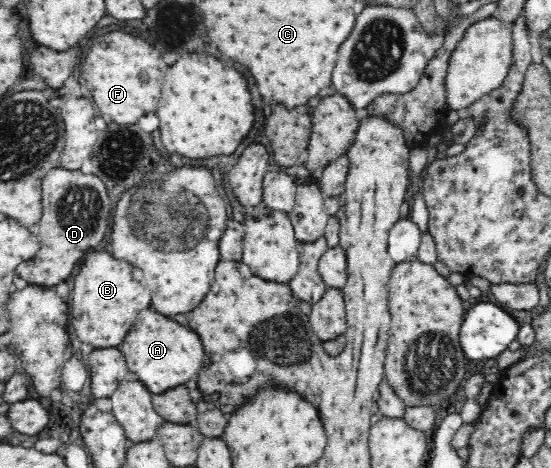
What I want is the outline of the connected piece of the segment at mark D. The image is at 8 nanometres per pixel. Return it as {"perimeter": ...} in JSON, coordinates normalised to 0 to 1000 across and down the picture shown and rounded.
{"perimeter":[[[94,359],[76,380],[74,419],[76,464],[69,474],[74,530],[56,556],[38,560],[29,583],[53,609],[100,611],[125,594],[158,538],[194,504],[205,444],[189,389],[169,370],[151,372],[147,361]]]}

